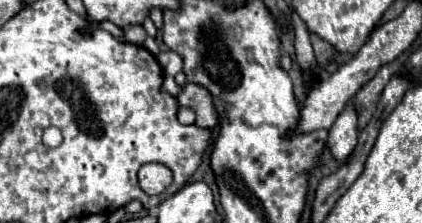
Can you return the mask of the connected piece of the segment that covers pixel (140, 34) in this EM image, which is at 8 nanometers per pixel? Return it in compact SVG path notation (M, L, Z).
M126 25L126 27L122 27L122 31L124 31L124 39L126 39L128 43L144 45L146 31L142 29L142 25Z

